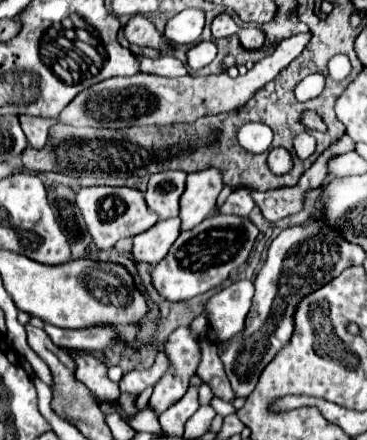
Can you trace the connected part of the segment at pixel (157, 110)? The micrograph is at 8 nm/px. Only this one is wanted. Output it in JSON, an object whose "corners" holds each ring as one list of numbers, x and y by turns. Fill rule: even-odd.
{"corners":[[311,33,293,35,289,39,283,39,271,55,257,61,253,69,249,69,245,75,229,77,227,73,219,75,207,75,207,77,177,77,167,79,159,75,147,75,137,73,133,77,111,77,107,81,101,81,85,91,81,91,67,109,61,111,57,119,43,119,43,117,31,117,21,115,21,127,29,139,29,145,35,149,41,149,47,143,49,129,57,123,73,125,73,127,133,127,133,125,171,125,171,123,193,123,205,115,217,115,217,113,229,113,235,109,241,109,257,89,265,87,269,81,273,81,281,69,285,69,309,43]]}

